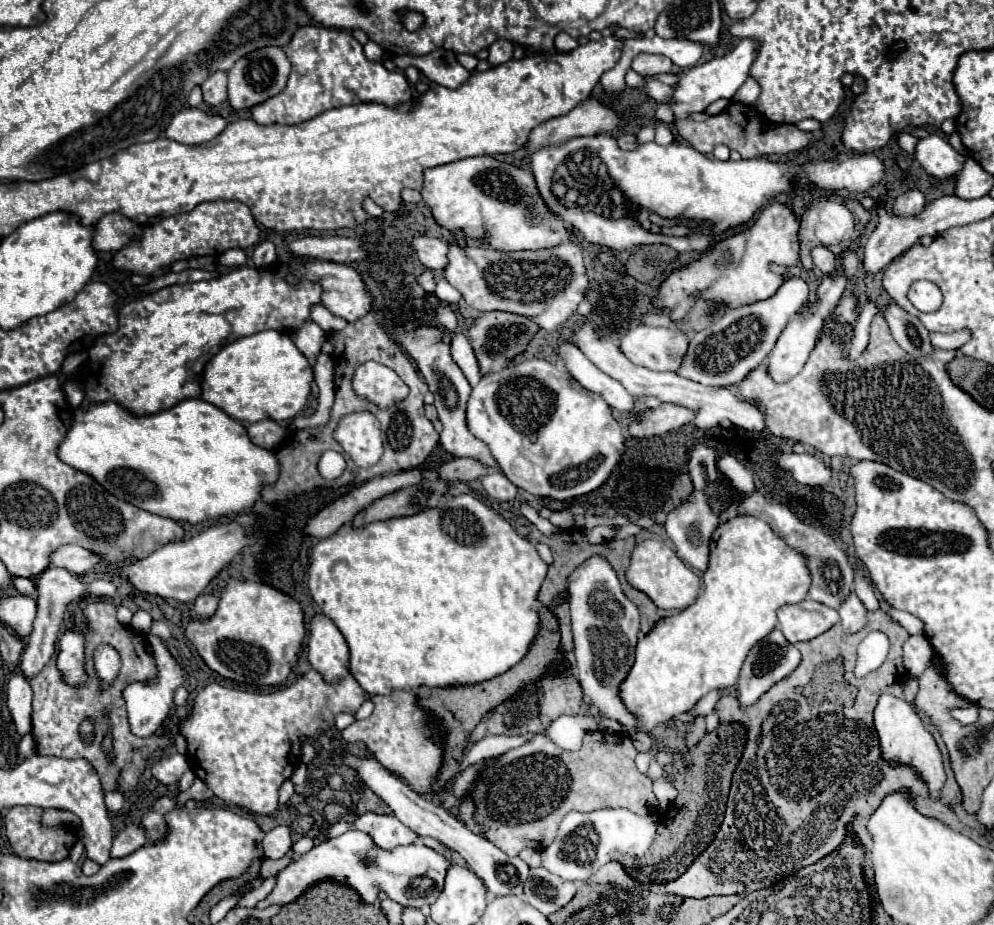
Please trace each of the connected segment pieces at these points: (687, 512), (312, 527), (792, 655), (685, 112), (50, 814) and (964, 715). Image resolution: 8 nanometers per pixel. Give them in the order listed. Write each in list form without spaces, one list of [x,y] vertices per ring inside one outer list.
[[[694,459],[690,461],[690,479],[694,483],[694,497],[686,503],[682,503],[680,507],[676,507],[664,527],[666,527],[666,533],[668,537],[672,539],[674,543],[674,549],[676,549],[676,555],[692,569],[698,569],[698,571],[706,571],[708,567],[708,543],[710,543],[710,537],[714,533],[714,529],[718,527],[718,517],[710,511],[708,503],[706,503],[706,497],[704,497],[704,487],[706,487],[706,477],[702,475],[702,467],[698,467],[698,463],[694,463]]]
[[[410,469],[410,471],[400,471],[400,473],[392,473],[392,475],[376,477],[376,479],[368,481],[368,483],[364,483],[364,485],[360,485],[360,487],[352,489],[350,493],[342,495],[342,497],[340,497],[340,499],[336,499],[334,503],[330,503],[330,505],[326,505],[324,509],[320,509],[314,517],[310,517],[310,519],[308,519],[308,523],[306,523],[306,527],[304,527],[304,535],[318,537],[318,539],[330,537],[330,535],[334,535],[334,533],[336,533],[344,523],[352,521],[352,519],[354,519],[354,515],[356,515],[360,509],[368,507],[372,501],[376,501],[376,499],[384,497],[386,493],[398,491],[398,489],[402,489],[402,487],[408,487],[408,485],[414,485],[414,483],[420,483],[420,481],[422,481],[422,471],[420,471],[420,469]]]
[[[778,627],[768,637],[758,641],[750,649],[750,653],[748,653],[748,657],[746,657],[744,665],[742,665],[742,671],[740,671],[740,679],[738,679],[738,701],[740,701],[742,711],[746,707],[752,707],[772,685],[786,679],[798,667],[800,659],[802,659],[800,651],[786,641],[786,637],[782,635],[782,631]]]
[[[742,39],[730,53],[724,57],[716,57],[704,65],[692,67],[680,73],[680,83],[674,87],[674,109],[676,119],[686,119],[690,113],[702,113],[716,99],[732,99],[734,93],[742,87],[742,83],[750,77],[750,67],[758,57],[758,39]]]
[[[46,809],[44,815],[42,815],[42,823],[48,825],[48,827],[52,827],[52,825],[56,825],[56,823],[60,823],[60,821],[76,823],[78,817],[76,817],[74,813],[70,813],[70,811],[58,811],[58,809]]]
[[[968,707],[968,709],[954,709],[952,713],[954,713],[954,717],[956,717],[960,723],[964,723],[964,725],[970,725],[970,723],[974,723],[974,721],[978,719],[978,715],[976,715],[976,707]]]

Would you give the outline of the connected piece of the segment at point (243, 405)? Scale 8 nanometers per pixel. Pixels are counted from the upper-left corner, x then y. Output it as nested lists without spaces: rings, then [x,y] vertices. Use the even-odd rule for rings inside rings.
[[[270,329],[240,337],[212,357],[204,371],[202,399],[242,423],[256,423],[262,419],[288,421],[304,409],[312,383],[314,371],[290,335]]]

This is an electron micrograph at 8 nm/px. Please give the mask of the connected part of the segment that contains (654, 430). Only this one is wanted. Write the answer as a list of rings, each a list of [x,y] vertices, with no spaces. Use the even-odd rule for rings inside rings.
[[[662,403],[654,411],[644,409],[642,413],[638,413],[638,419],[630,421],[628,431],[632,437],[654,437],[654,435],[668,433],[672,429],[678,429],[686,423],[692,423],[694,417],[696,417],[696,411],[690,411],[688,407]]]

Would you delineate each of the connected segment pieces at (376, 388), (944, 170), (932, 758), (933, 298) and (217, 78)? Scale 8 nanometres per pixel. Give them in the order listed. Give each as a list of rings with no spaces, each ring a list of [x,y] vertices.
[[[376,361],[362,363],[354,373],[354,391],[360,397],[376,403],[378,407],[386,409],[408,395],[408,385],[386,365]]]
[[[930,133],[928,137],[916,143],[914,157],[924,167],[924,171],[928,175],[934,175],[936,179],[958,175],[958,171],[962,171],[962,165],[966,161],[964,155],[952,149],[950,143],[936,133]]]
[[[880,695],[876,711],[874,711],[874,725],[876,731],[880,735],[880,743],[882,743],[882,757],[888,763],[908,763],[912,767],[916,767],[916,771],[920,773],[920,777],[928,783],[930,787],[930,797],[938,797],[940,789],[944,787],[946,781],[946,771],[944,771],[944,763],[942,763],[942,753],[932,737],[932,733],[924,727],[922,719],[918,717],[918,713],[914,711],[912,703],[908,703],[902,697],[894,697],[894,695]]]
[[[916,281],[910,287],[908,299],[912,301],[912,305],[916,309],[920,309],[924,313],[936,311],[942,305],[942,293],[940,293],[940,289],[934,283],[930,283],[930,281]]]
[[[216,71],[214,75],[210,75],[204,83],[202,83],[202,93],[204,93],[204,101],[210,107],[220,105],[222,101],[226,101],[226,73],[224,71]]]

